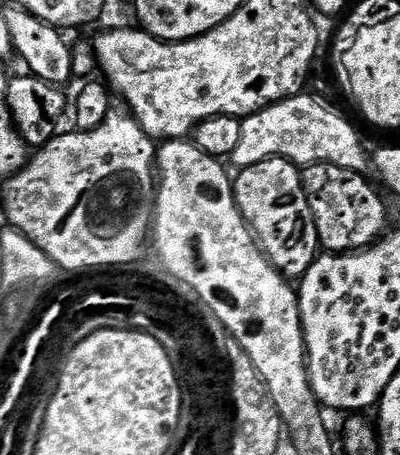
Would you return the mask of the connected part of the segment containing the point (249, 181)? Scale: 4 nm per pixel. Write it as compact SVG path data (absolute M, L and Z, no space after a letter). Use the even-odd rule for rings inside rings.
M281 156L254 162L254 166L246 166L235 173L232 193L242 218L252 229L268 261L285 278L303 278L321 247L301 169Z

